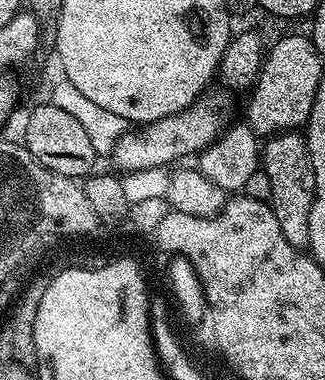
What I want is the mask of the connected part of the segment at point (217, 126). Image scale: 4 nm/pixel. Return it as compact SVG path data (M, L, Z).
M203 96L186 110L176 112L172 116L164 116L155 122L135 125L122 133L114 145L112 158L122 172L138 169L170 168L181 158L197 156L207 150L219 134L222 133L226 122L226 102L222 98Z

